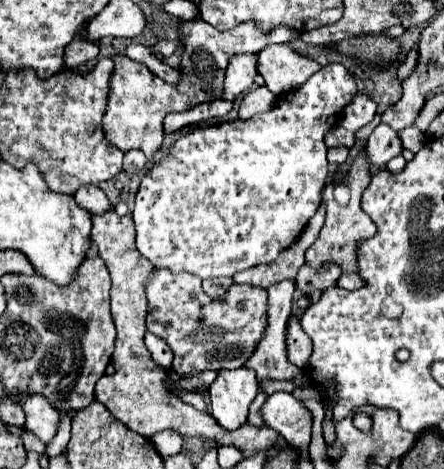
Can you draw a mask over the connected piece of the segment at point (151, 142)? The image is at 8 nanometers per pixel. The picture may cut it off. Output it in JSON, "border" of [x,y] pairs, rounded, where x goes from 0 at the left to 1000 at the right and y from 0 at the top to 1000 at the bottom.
{"border":[[[455,41],[437,45],[410,45],[401,49],[405,62],[405,87],[414,92],[414,126],[423,134],[410,134],[405,143],[405,168],[401,181],[374,177],[320,134],[306,134],[284,122],[257,126],[257,151],[248,160],[248,198],[243,198],[243,228],[239,245],[230,249],[230,279],[239,296],[266,313],[270,322],[288,318],[315,318],[329,335],[342,335],[360,309],[365,309],[365,254],[383,237],[419,237],[446,220],[495,211],[505,190],[505,156],[514,139],[514,122],[532,113],[586,113],[595,100],[613,92],[653,92],[676,79],[671,66],[658,58],[631,53],[613,58],[604,70],[581,58],[581,49],[550,45],[532,53],[523,66],[491,66],[473,58]]]}

